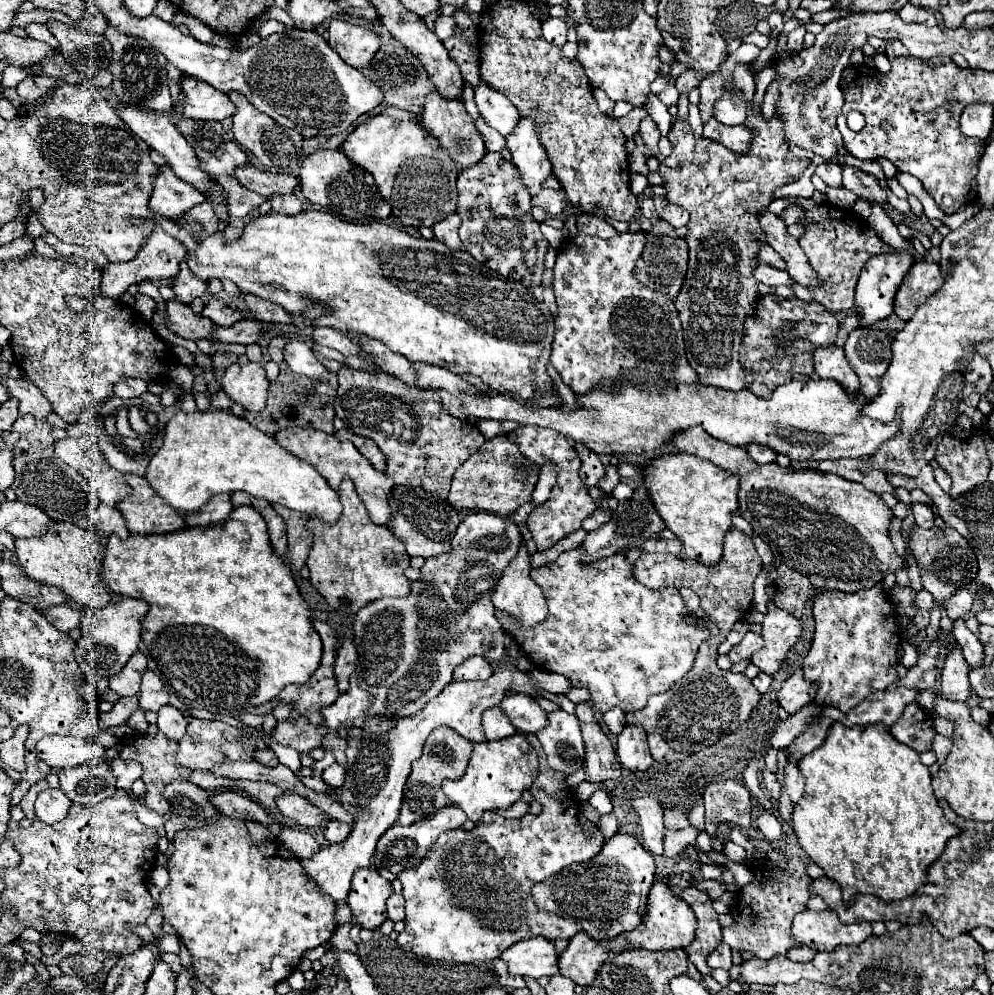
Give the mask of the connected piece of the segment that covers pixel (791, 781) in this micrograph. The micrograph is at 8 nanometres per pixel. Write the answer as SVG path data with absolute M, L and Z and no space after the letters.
M786 760L784 774L786 774L786 792L790 794L790 798L794 802L800 800L800 796L804 792L804 778L802 778L802 774L798 770L798 762L788 762Z

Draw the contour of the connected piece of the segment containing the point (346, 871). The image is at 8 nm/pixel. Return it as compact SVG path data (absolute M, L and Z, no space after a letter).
M500 670L494 672L484 682L452 682L448 684L436 698L432 698L418 714L412 718L366 718L366 726L362 726L360 738L350 738L350 730L338 732L340 738L348 740L346 748L346 782L340 790L342 806L356 818L352 824L352 832L348 840L342 844L328 844L328 848L320 848L314 856L302 858L300 864L308 882L314 882L316 888L332 898L346 900L350 892L350 880L354 870L366 868L372 862L376 842L384 830L388 830L400 812L402 790L410 776L410 764L422 756L422 746L432 730L440 726L448 726L470 742L486 742L482 730L482 714L484 710L496 706L508 692L522 694L542 694L548 700L556 700L554 694L542 692L534 688L528 680L526 672L520 670Z

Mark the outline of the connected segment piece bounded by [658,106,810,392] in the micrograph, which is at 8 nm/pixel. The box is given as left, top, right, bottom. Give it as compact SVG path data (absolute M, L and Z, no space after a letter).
M750 106L744 126L756 130L756 138L754 138L748 154L734 154L728 148L720 146L718 142L712 142L706 138L696 138L692 134L688 122L674 120L674 126L668 134L668 140L672 142L672 154L668 158L664 158L658 168L658 174L664 180L666 198L672 204L678 204L690 212L690 222L686 224L686 228L688 228L686 242L690 248L688 274L686 274L686 280L684 280L680 294L674 300L674 306L680 314L682 328L684 328L686 356L688 356L690 366L698 372L700 384L730 390L730 392L738 392L742 388L748 388L750 382L754 380L754 374L748 372L738 360L738 348L742 344L744 320L754 312L756 298L758 298L758 290L756 290L758 282L752 276L752 270L758 266L756 254L758 254L760 246L766 242L764 232L758 224L758 216L772 202L772 192L778 186L790 182L794 176L800 176L810 164L808 158L798 158L790 152L790 148L784 140L784 130L782 130L780 118L774 116L772 120L764 120L762 114L754 112Z

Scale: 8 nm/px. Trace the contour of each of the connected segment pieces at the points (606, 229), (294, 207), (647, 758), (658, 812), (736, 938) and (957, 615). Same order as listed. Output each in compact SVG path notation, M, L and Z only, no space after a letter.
M582 214L578 216L578 232L582 234L590 234L590 236L598 236L598 238L614 238L614 234L618 234L610 224L606 224L600 218Z
M288 194L288 196L276 196L272 198L272 212L276 214L298 214L302 212L302 202L296 198L296 194Z
M624 726L616 740L618 760L630 770L648 770L652 756L646 744L646 730L642 726Z
M648 796L634 800L634 812L640 818L642 826L642 844L652 854L664 854L662 840L664 840L664 824L662 824L662 808L658 802L650 800Z
M788 858L786 870L778 870L764 862L758 868L752 868L752 872L754 880L744 886L744 894L742 890L738 892L738 918L732 926L722 928L722 936L730 948L748 950L756 958L768 960L778 954L786 954L786 950L794 946L794 940L790 936L790 924L798 912L806 910L806 902L812 896L808 890L812 878L806 874L800 858Z
M958 590L954 596L950 596L946 600L946 612L948 612L948 618L952 622L960 620L960 618L966 618L966 614L972 610L972 604L974 604L974 598L968 590Z

